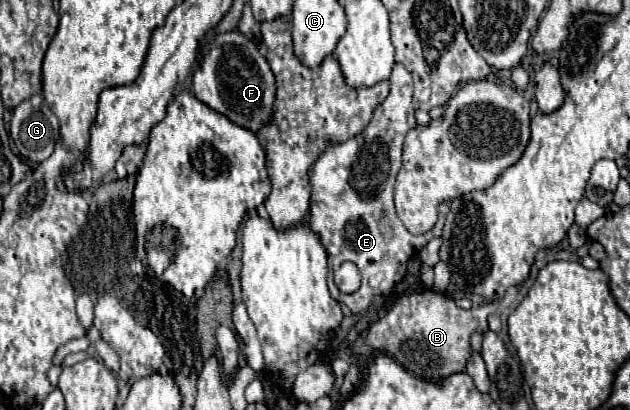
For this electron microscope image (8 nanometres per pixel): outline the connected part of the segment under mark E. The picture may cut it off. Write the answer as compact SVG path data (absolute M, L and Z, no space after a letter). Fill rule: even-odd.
M395 64L391 72L391 92L383 104L373 112L367 128L347 138L345 142L329 142L327 148L309 168L311 184L311 218L309 226L323 242L329 268L337 270L345 260L353 262L361 272L361 288L353 294L341 294L333 280L329 280L329 292L337 302L349 306L351 312L365 310L373 296L389 296L397 282L403 280L407 272L407 260L421 250L431 238L441 236L449 204L439 204L439 220L435 228L427 234L411 234L395 214L393 208L393 186L395 176L401 168L401 148L409 130L417 126L415 110L411 104L413 82L405 66Z

